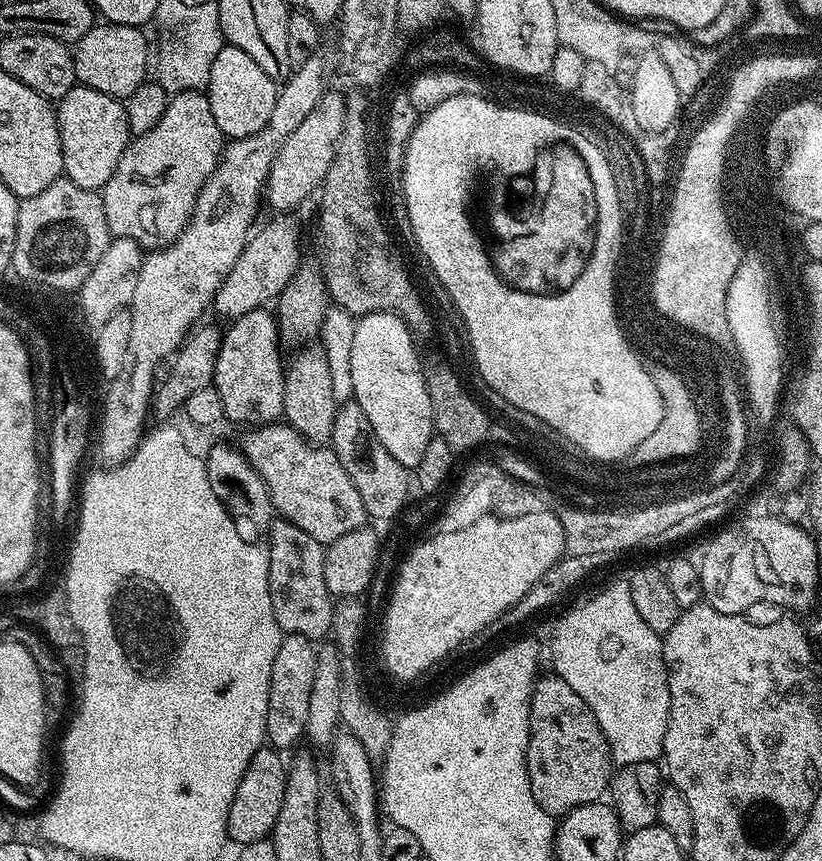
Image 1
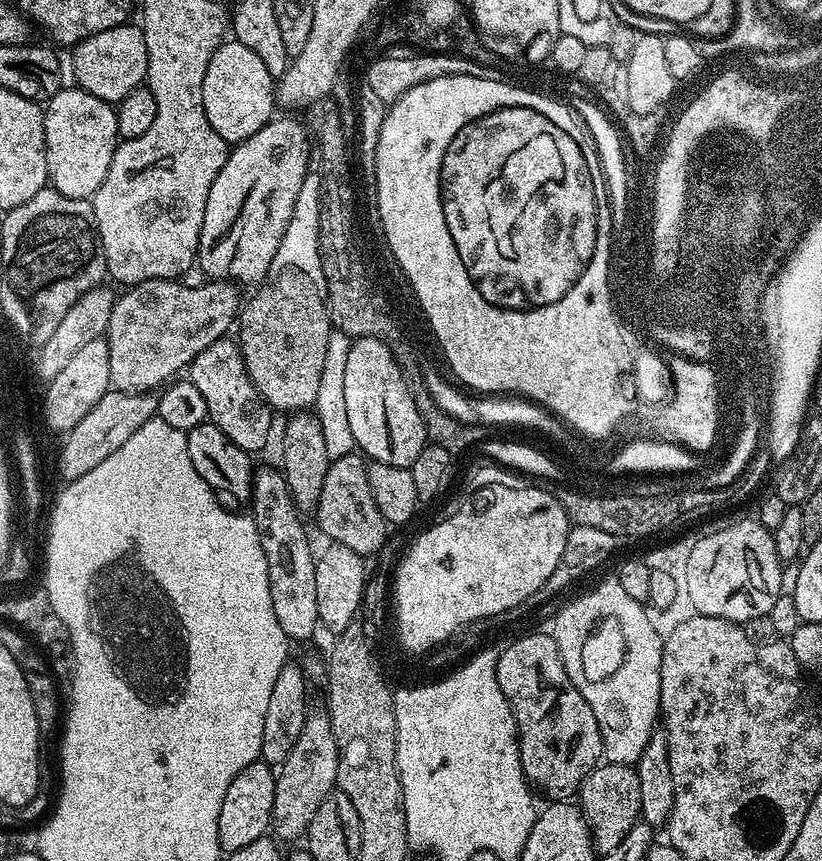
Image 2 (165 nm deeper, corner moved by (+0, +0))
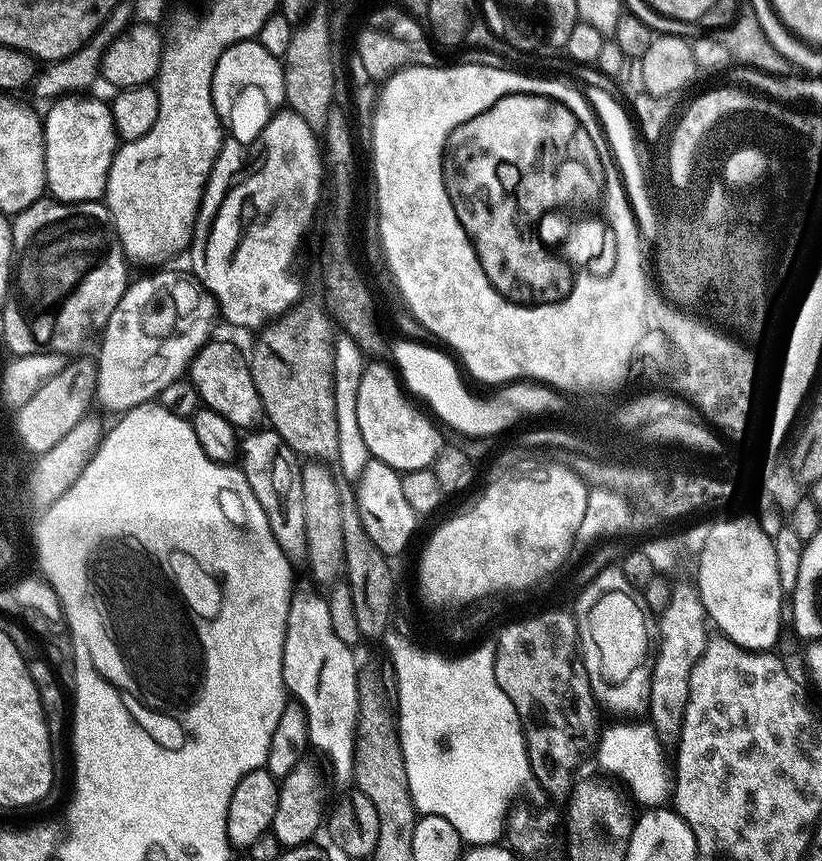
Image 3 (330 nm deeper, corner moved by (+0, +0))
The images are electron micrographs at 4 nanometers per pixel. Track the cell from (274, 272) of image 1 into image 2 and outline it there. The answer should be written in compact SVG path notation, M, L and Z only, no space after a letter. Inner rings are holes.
M176 278L147 280L131 285L125 291L128 293L115 301L106 331L113 389L121 392L159 389L180 374L175 372L183 368L185 371L206 346L225 339L229 335L228 327L237 323L242 301L235 283L204 282L208 284L200 284L197 288L180 283L184 282Z

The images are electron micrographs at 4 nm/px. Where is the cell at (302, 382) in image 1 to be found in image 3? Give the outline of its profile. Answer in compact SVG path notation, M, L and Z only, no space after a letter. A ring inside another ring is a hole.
M309 459L304 469L299 469L302 500L302 518L306 530L306 565L318 583L328 586L341 575L344 567L341 502L338 486L335 485L337 473L331 472L327 463Z

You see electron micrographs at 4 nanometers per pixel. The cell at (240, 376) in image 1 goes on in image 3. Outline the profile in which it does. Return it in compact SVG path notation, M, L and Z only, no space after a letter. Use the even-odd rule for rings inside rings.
M209 339L208 343L197 352L190 365L190 379L200 395L203 407L214 410L226 418L237 430L252 430L261 422L263 403L255 389L249 361L228 340Z

